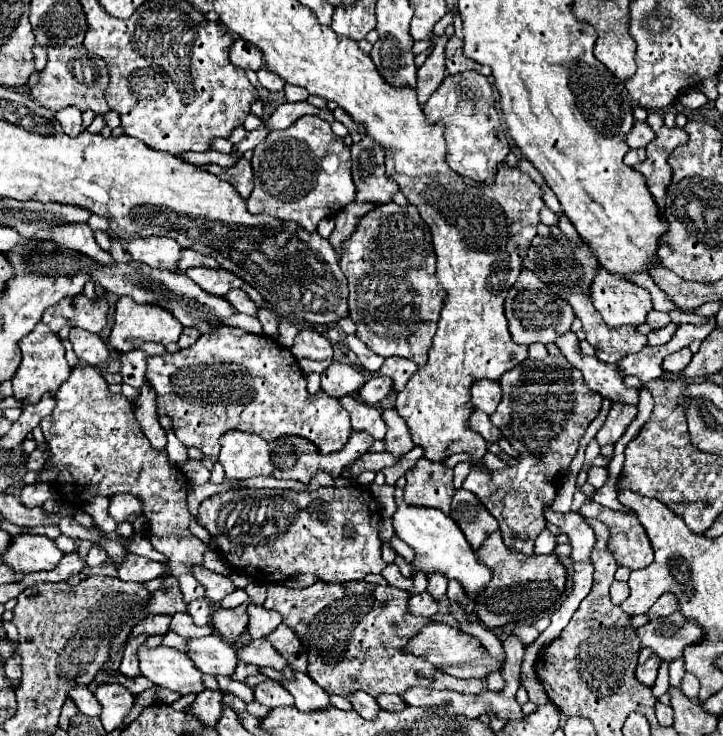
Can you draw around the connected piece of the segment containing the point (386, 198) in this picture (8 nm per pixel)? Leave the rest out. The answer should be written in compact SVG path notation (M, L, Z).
M364 137L358 145L352 145L352 179L356 185L356 203L384 205L390 203L398 191L394 183L384 173L384 153L370 139Z

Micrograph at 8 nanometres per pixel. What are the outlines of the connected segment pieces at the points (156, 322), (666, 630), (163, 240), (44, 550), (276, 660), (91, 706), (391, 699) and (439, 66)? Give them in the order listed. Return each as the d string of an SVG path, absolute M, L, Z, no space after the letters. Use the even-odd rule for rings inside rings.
M120 297L116 303L116 311L114 311L114 327L110 333L110 343L116 351L128 353L132 349L138 349L146 341L158 341L162 345L178 341L182 329L184 327L180 325L180 321L176 321L174 315L168 313L166 309L158 305L138 305L130 297Z
M678 611L664 617L654 619L642 627L638 627L640 647L648 647L656 651L662 661L672 661L682 657L682 649L700 641L702 629L696 623L686 621Z
M148 237L134 239L126 243L126 251L136 259L144 261L156 269L178 269L178 257L182 257L182 247L170 237Z
M14 535L10 541L10 551L2 555L2 561L18 573L54 569L62 559L62 551L52 539L44 535Z
M258 639L258 641L250 641L246 645L238 645L232 643L238 655L238 661L242 663L254 663L258 667L272 667L272 669L282 669L286 667L284 659L270 647L270 643L266 639Z
M86 685L72 687L68 691L68 697L74 699L74 703L80 709L80 713L84 713L88 717L98 717L102 713L102 709L98 707L98 699L94 699L94 695L86 689Z
M382 695L382 697L376 697L376 701L384 711L402 711L408 707L408 705L402 705L398 695Z
M440 37L436 41L436 47L432 51L432 55L424 61L424 65L418 69L418 97L420 103L426 103L426 99L436 91L436 87L442 83L444 75L446 75L446 65L444 65L444 47L448 43L448 37Z

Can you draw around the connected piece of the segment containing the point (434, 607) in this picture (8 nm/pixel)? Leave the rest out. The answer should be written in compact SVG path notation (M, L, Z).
M426 591L420 593L420 595L412 595L408 599L408 607L410 607L412 615L422 615L426 619L430 619L438 613L438 603Z

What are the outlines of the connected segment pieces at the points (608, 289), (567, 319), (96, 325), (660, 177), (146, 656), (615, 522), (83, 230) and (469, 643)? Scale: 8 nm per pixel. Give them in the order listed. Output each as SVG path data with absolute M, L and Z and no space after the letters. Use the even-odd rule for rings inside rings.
M596 267L590 285L590 299L608 327L640 325L652 309L650 293L622 275L610 275L604 267Z
M522 269L518 281L510 287L506 295L506 319L508 319L508 331L518 345L532 345L532 343L556 343L556 339L570 331L570 325L574 321L574 309L558 297L546 283L542 283L530 269ZM536 329L552 329L552 333L534 333Z
M74 295L64 297L60 303L48 307L42 315L42 323L46 323L54 333L58 333L60 327L66 323L72 323L74 327L82 327L92 333L100 333L106 325L106 313L106 301L90 301L84 295Z
M650 113L646 123L656 133L656 139L648 143L646 159L642 163L634 165L634 169L644 175L646 185L648 185L658 209L664 211L664 195L672 181L672 167L668 165L668 157L674 151L674 147L688 143L688 135L680 127L666 127L660 113Z
M140 647L138 659L142 675L164 689L176 691L180 695L198 695L206 689L202 683L202 671L198 671L188 655L178 649L156 647L150 651Z
M592 499L580 507L580 515L598 519L610 529L610 551L616 557L616 563L630 569L644 569L654 559L652 545L644 527L638 523L634 513L612 511Z
M66 223L66 227L52 227L50 233L52 233L50 239L62 249L72 249L72 251L84 253L102 265L114 263L112 255L102 251L100 245L94 241L92 229L88 227L88 223Z
M428 623L404 649L426 655L434 665L458 665L488 655L480 639L446 623Z

